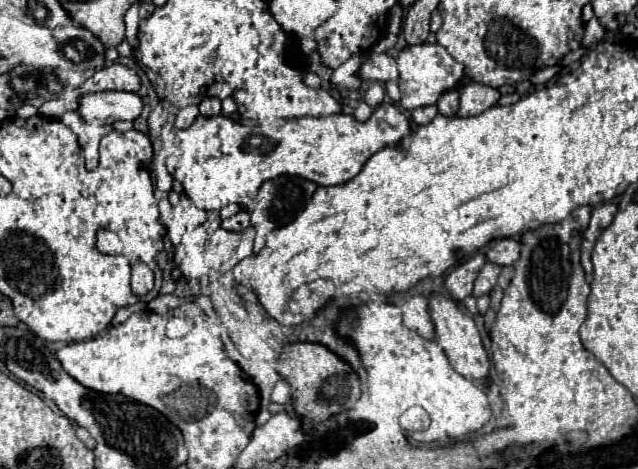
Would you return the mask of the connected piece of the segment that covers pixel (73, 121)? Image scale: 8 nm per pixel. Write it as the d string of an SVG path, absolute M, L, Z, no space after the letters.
M69 111L69 113L61 115L59 121L61 121L63 125L67 125L73 133L77 133L77 137L79 137L79 145L81 145L81 147L87 145L87 135L85 135L85 131L83 131L83 121L77 117L75 111Z

